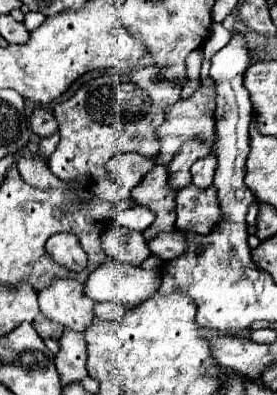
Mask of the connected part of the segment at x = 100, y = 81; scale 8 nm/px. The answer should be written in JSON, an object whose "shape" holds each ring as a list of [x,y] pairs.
{"shape":[[[143,67],[143,69],[133,69],[129,73],[107,73],[97,79],[91,79],[71,99],[59,103],[53,109],[61,141],[55,153],[47,161],[49,169],[63,181],[73,181],[83,175],[91,177],[91,181],[101,181],[109,177],[105,163],[115,155],[139,153],[145,159],[155,159],[159,153],[159,139],[155,139],[155,127],[163,123],[163,111],[167,109],[167,105],[179,101],[179,97],[181,89],[171,85],[171,81],[163,79],[159,67]]]}

